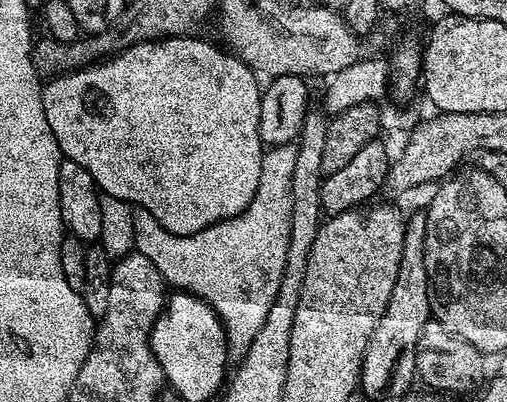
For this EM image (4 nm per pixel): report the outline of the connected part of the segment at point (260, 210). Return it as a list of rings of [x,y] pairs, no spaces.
[[[294,144],[270,146],[263,155],[261,179],[257,183],[257,191],[253,195],[253,199],[245,207],[245,211],[241,211],[236,217],[218,221],[216,225],[197,231],[193,235],[179,237],[176,233],[169,233],[165,227],[161,227],[161,223],[157,223],[157,219],[153,219],[153,215],[149,215],[149,211],[144,209],[136,208],[132,215],[133,235],[135,236],[134,248],[141,255],[145,255],[145,259],[149,259],[149,263],[153,263],[153,267],[157,267],[157,271],[163,276],[164,282],[168,286],[175,285],[171,287],[185,293],[192,293],[195,297],[201,298],[209,307],[213,307],[213,311],[218,315],[227,336],[227,347],[230,356],[235,359],[242,358],[243,354],[246,353],[253,343],[257,331],[261,331],[261,325],[265,323],[265,317],[269,315],[269,307],[273,307],[273,299],[277,295],[277,287],[281,287],[281,271],[285,271],[285,251],[289,247],[289,219],[291,218],[291,208],[293,207],[293,199],[291,198],[291,192],[293,191],[293,167],[296,164],[297,151]]]

